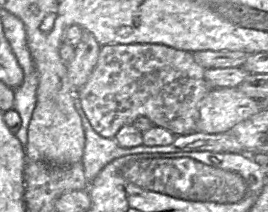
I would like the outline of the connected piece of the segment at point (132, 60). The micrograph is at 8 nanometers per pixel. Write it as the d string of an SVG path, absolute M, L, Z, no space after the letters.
M111 44L101 47L97 63L87 80L87 82L77 90L78 98L85 115L87 116L93 129L104 138L114 138L117 132L125 125L131 125L140 116L146 116L156 126L162 127L170 131L175 136L191 135L196 133L196 122L199 115L199 105L205 96L211 91L212 87L207 83L204 77L205 69L198 65L193 54L188 51L173 49L161 44Z

